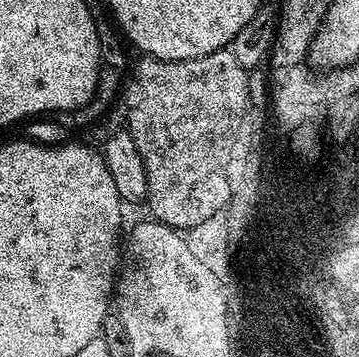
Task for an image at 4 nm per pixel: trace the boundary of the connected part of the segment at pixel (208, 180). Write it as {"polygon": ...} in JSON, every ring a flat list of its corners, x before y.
{"polygon":[[224,48,217,52,209,52,205,56,197,56,193,60,177,60,176,62,166,62,160,58,148,58,146,56,138,59,140,62,134,63,133,69,130,71,129,77,125,82,125,92,127,88,127,122,125,122,126,129,131,131,133,136,133,144,137,144,137,152,141,152,141,160,145,164,145,176,147,177,147,196,145,199,145,206,151,209,150,217,156,222,164,222,165,225,173,227,174,230,180,232,192,229,194,225,202,224,208,218,212,218,213,212,220,211,225,207,227,201,229,201,231,186,234,186,234,182,237,178,240,178,241,173,248,172,249,163,252,161,252,146,254,144,254,132,257,129,256,123,251,123,251,107,253,107,253,101,249,96,249,80,247,79,248,70,241,67,237,62,237,59,230,48]]}

